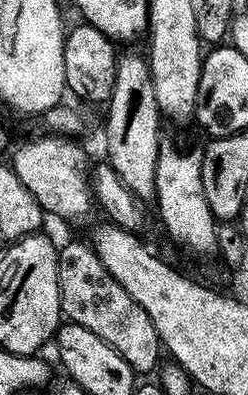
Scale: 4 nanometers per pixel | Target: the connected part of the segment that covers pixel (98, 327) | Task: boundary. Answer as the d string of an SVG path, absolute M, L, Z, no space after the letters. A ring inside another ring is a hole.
M87 242L68 243L59 248L58 261L58 293L60 294L60 313L67 322L82 325L82 329L90 329L90 333L98 333L126 365L130 365L137 376L148 375L161 366L162 348L160 338L154 329L154 321L146 317L146 309L118 285L118 281L102 265L96 256L96 250Z

